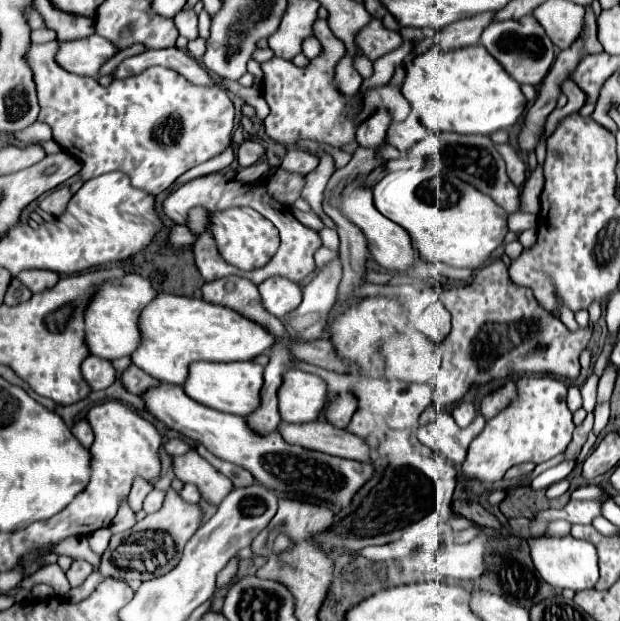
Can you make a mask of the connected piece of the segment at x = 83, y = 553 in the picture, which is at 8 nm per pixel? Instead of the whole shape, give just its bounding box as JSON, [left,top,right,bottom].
[53,537,101,571]

